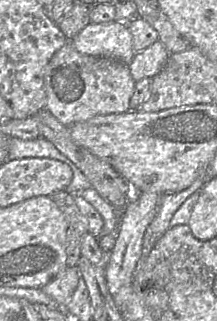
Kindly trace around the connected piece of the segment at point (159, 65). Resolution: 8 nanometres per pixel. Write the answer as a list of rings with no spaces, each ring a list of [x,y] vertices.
[[[159,40],[135,53],[129,64],[130,73],[135,82],[155,77],[166,65],[169,54],[165,45]]]

